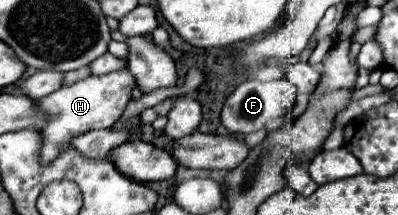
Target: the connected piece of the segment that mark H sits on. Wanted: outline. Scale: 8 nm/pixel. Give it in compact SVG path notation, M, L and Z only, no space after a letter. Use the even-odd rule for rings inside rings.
M128 69L114 71L108 75L90 75L84 81L78 81L70 87L60 87L54 93L42 97L36 101L36 107L48 115L48 121L44 123L44 129L40 129L42 137L42 149L40 149L40 163L48 165L52 163L60 151L70 147L72 137L88 133L92 129L108 129L112 127L118 117L124 113L126 103L130 101L130 93L134 87L134 77Z

